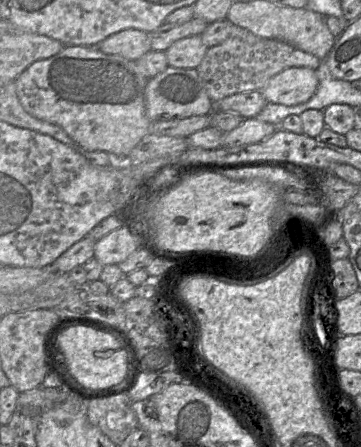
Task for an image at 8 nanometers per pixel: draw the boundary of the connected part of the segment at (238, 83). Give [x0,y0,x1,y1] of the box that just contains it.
[196,24,319,103]

